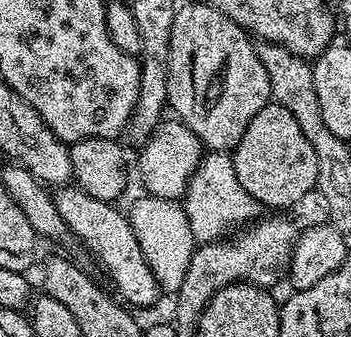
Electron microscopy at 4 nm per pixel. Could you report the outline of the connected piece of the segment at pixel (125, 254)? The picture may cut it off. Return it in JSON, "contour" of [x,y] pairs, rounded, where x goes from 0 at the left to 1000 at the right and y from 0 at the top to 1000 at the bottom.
{"contour":[[[205,543],[162,558],[154,593],[165,638],[188,650],[188,674],[199,674],[199,685],[228,712],[236,736],[308,807],[311,828],[330,843],[328,866],[368,908],[433,905],[462,881],[462,861],[433,819],[419,769],[393,727],[393,709],[385,706],[382,674],[373,671],[353,620],[330,620],[342,614],[316,596],[268,591],[268,579],[245,579],[245,567],[217,558]]]}

